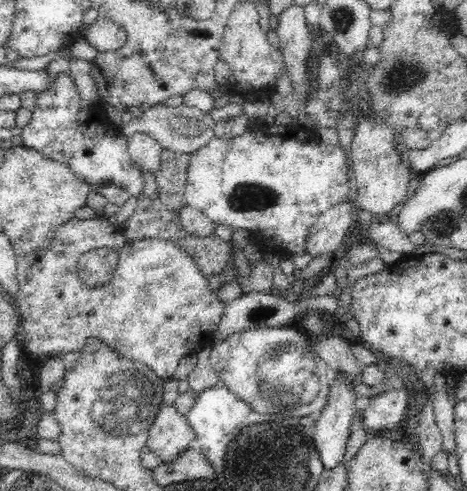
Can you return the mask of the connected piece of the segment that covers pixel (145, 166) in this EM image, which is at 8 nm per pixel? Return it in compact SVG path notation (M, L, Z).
M134 132L128 137L127 149L129 156L141 169L141 172L156 173L161 166L162 147L152 136L142 132Z

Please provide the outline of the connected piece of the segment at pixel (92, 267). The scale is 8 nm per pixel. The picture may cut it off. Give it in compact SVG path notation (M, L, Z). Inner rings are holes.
M98 248L86 252L79 261L78 273L87 286L100 287L108 284L118 268L119 256L116 251Z

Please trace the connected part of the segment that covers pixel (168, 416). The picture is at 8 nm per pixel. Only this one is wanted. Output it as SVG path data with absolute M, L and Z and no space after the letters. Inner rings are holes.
M162 402L148 430L145 446L160 462L170 464L184 450L197 446L196 433L190 428L185 415L181 415L174 406Z

